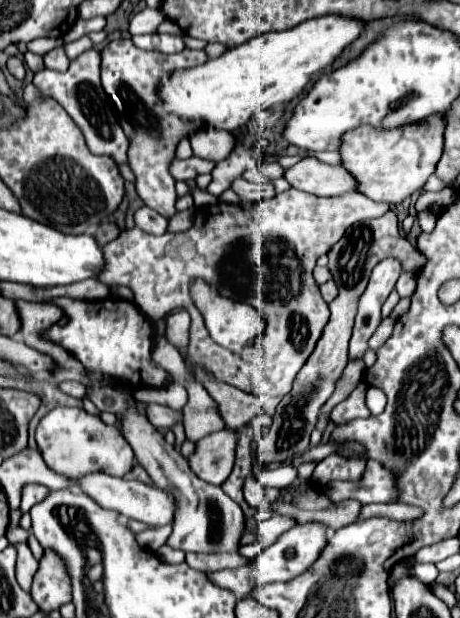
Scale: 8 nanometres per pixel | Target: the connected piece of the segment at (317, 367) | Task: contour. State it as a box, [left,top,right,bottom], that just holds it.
[256,211,424,467]

